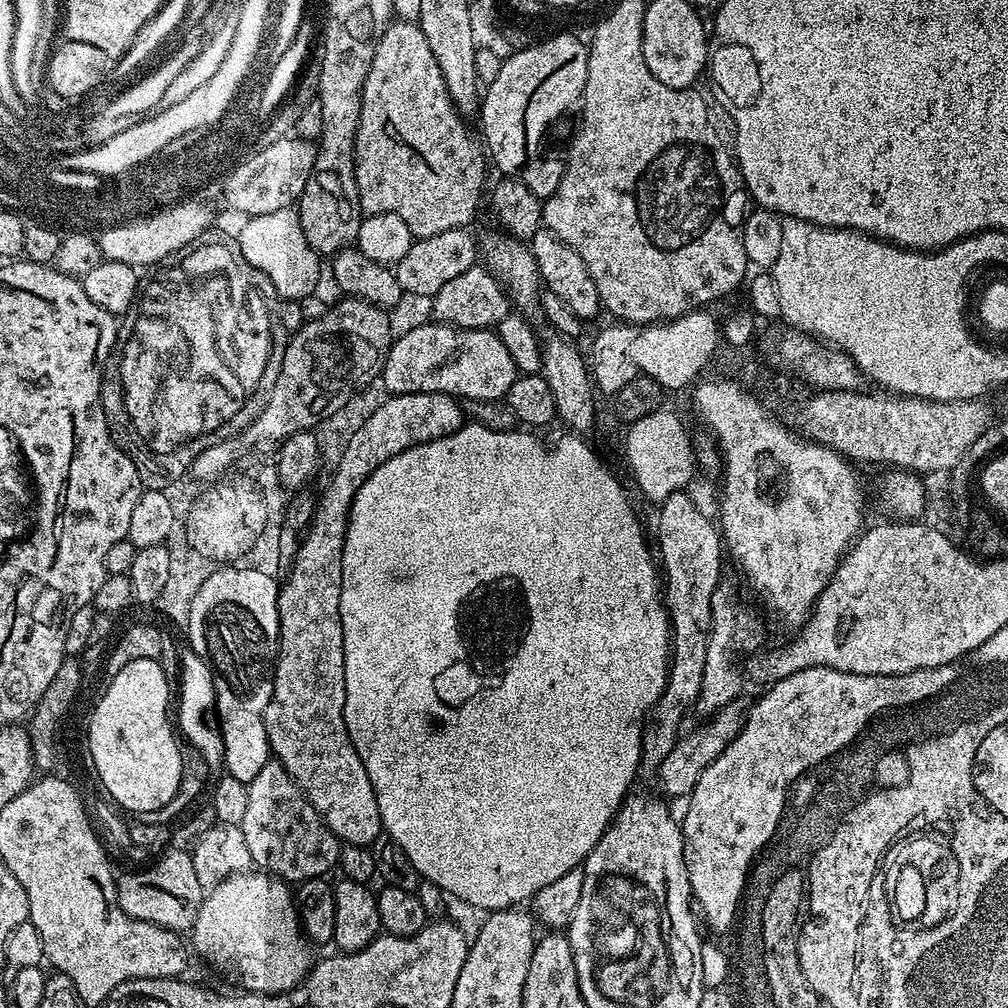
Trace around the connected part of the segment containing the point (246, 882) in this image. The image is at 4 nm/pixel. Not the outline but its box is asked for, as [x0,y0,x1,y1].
[190,870,314,992]

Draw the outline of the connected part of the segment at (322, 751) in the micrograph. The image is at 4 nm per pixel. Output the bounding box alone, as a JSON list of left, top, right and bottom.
[264,392,466,846]

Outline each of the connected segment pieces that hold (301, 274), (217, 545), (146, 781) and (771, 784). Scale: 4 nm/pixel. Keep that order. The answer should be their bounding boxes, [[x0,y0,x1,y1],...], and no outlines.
[[238,207,321,300],[182,478,265,566],[89,658,183,814],[682,668,944,931]]

